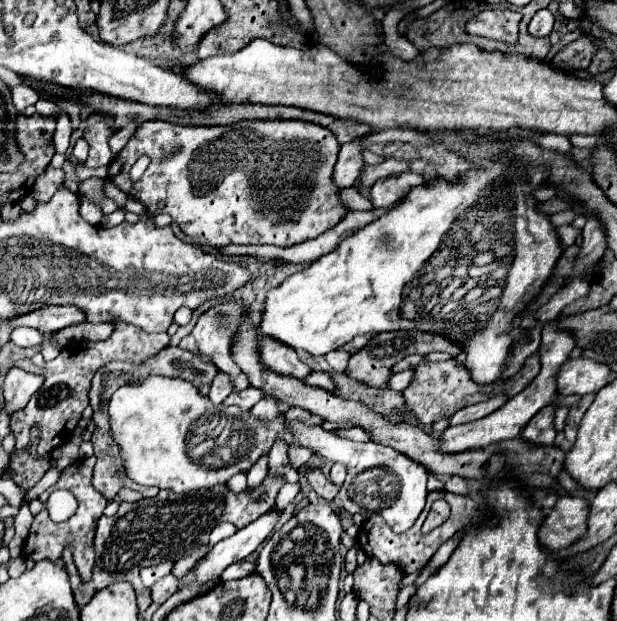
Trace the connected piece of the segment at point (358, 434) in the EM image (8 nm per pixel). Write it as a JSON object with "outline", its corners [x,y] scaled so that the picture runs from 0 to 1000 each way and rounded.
{"outline":[[[571,688],[571,691],[561,691],[561,694],[548,694],[545,700],[551,704],[564,704],[564,707],[574,707],[574,710],[600,710],[600,697],[593,697],[587,688]]]}

